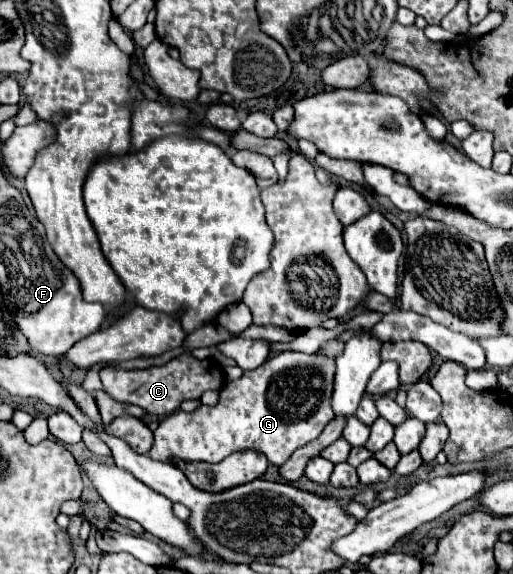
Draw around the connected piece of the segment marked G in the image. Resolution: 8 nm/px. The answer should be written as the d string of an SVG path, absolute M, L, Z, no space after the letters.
M295 351L277 353L269 357L265 365L259 365L253 371L245 371L237 381L225 383L217 405L213 407L201 405L191 413L177 411L167 415L155 429L155 443L149 451L149 457L165 463L177 463L177 461L219 463L235 451L253 449L263 453L271 465L283 465L293 455L295 449L319 437L325 425L333 419L333 411L331 411L333 375L335 375L335 361L321 359L319 355L307 355L307 353L295 353Z

